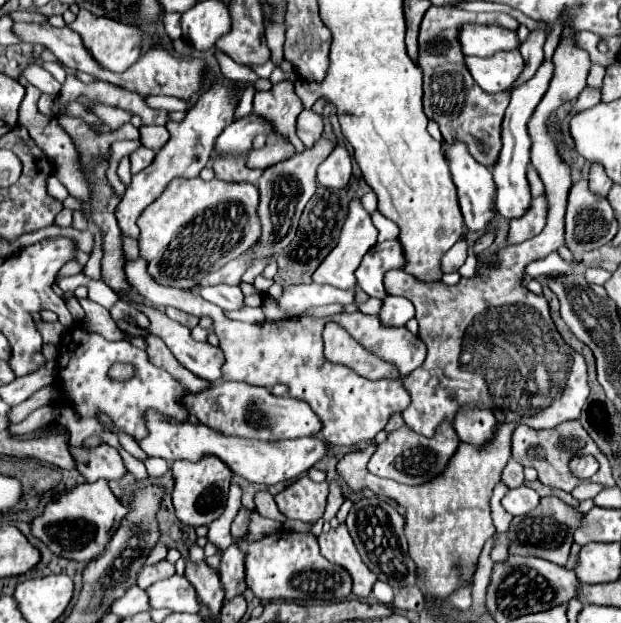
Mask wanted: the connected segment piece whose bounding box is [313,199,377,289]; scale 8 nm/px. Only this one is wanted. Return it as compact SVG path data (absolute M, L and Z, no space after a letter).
M355 199L351 201L349 205L349 217L341 229L341 237L339 237L339 243L337 247L321 261L321 265L315 269L313 273L313 283L319 283L319 285L333 285L333 287L339 287L339 289L353 289L355 287L355 269L357 265L361 263L361 257L377 243L377 229L373 227L371 223L371 217L369 213L361 207L361 203Z

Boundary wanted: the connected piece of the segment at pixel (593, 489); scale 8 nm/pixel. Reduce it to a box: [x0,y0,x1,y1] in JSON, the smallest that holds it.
[571,483,605,501]

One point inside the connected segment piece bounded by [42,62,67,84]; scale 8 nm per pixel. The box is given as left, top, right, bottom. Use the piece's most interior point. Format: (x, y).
(57, 71)

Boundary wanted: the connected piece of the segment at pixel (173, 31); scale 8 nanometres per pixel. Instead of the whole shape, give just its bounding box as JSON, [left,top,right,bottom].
[163,13,181,39]

